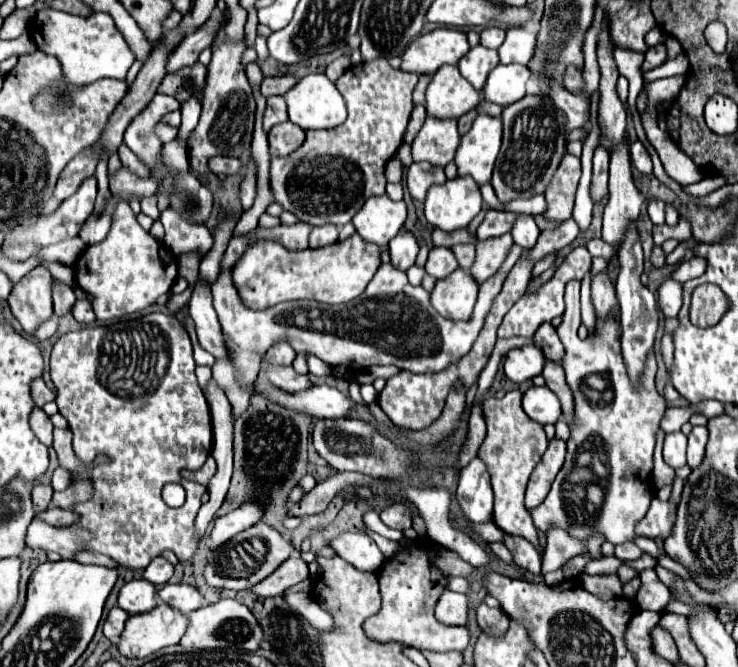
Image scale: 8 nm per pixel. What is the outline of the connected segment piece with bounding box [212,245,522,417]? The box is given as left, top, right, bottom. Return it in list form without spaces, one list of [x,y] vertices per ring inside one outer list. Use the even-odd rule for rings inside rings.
[[[514,245],[508,253],[508,259],[504,261],[504,267],[500,267],[492,279],[482,283],[480,299],[474,307],[474,315],[468,321],[450,321],[440,317],[430,305],[430,293],[424,287],[410,285],[406,273],[392,265],[382,265],[368,283],[366,291],[346,305],[288,301],[278,303],[264,313],[252,311],[240,301],[232,281],[232,271],[224,269],[212,285],[212,297],[224,339],[236,357],[232,361],[216,361],[212,367],[212,377],[220,387],[224,387],[232,403],[234,417],[238,417],[248,407],[248,399],[252,397],[250,383],[258,377],[260,359],[268,347],[276,343],[276,339],[288,339],[296,353],[316,355],[332,367],[354,367],[352,373],[368,369],[370,365],[396,365],[412,373],[438,373],[450,363],[458,361],[474,345],[486,315],[490,313],[490,307],[520,253],[522,251]]]

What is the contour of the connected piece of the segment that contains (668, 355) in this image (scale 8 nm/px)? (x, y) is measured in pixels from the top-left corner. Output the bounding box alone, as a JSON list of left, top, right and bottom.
[660,333,674,371]

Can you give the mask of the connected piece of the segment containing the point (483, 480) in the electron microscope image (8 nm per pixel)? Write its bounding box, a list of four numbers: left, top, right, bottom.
[456,457,494,523]

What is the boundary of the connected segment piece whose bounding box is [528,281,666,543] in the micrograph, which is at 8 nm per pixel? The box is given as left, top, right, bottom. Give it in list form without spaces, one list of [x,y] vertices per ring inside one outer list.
[[[580,281],[568,283],[566,287],[566,311],[564,321],[558,327],[560,341],[564,343],[566,357],[562,367],[566,369],[566,381],[574,393],[576,401],[576,419],[572,421],[570,429],[572,435],[568,439],[568,453],[566,463],[556,475],[552,489],[542,505],[536,509],[528,509],[534,527],[540,531],[546,531],[546,527],[562,527],[570,535],[576,535],[578,539],[588,539],[590,533],[600,531],[604,533],[606,541],[610,543],[626,543],[634,541],[636,523],[646,515],[650,501],[656,495],[656,489],[652,485],[650,473],[652,473],[652,453],[656,445],[656,431],[660,427],[660,421],[666,413],[666,403],[658,395],[655,387],[656,358],[654,351],[650,351],[646,360],[646,369],[640,380],[639,386],[628,383],[628,375],[624,371],[624,359],[620,359],[620,327],[614,319],[606,319],[602,325],[596,327],[596,335],[586,341],[578,339],[576,331],[580,327]]]

